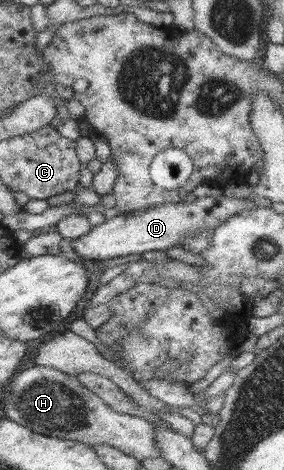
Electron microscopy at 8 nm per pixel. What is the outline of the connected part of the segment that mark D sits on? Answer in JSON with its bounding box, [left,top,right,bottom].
[70,194,256,262]

